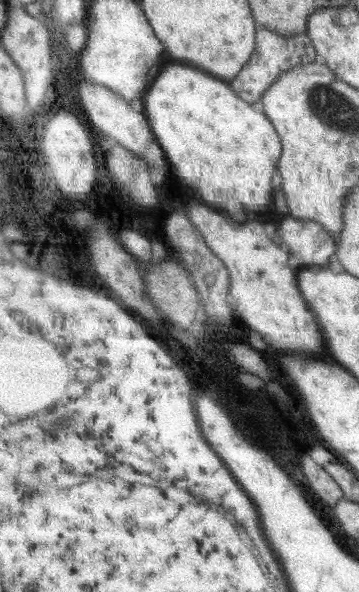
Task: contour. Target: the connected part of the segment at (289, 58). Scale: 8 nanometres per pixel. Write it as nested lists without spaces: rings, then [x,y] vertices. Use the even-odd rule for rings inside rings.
[[[257,23],[254,53],[237,77],[230,81],[230,85],[242,99],[250,103],[258,102],[261,95],[269,89],[270,84],[273,84],[273,81],[276,81],[283,71],[316,60],[319,60],[317,50],[308,34],[285,36]]]

